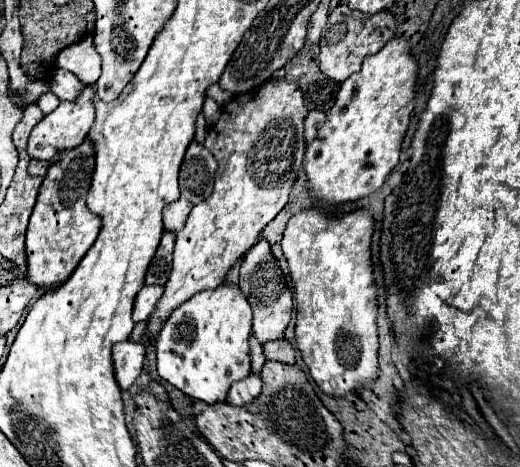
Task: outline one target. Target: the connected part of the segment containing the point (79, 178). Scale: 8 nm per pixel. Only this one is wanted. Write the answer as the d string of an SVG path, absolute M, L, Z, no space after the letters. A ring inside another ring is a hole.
M86 139L80 147L64 151L62 159L52 163L32 211L26 231L28 281L42 289L56 289L78 267L82 257L94 245L100 231L100 217L86 207L86 193L94 173L94 147Z

